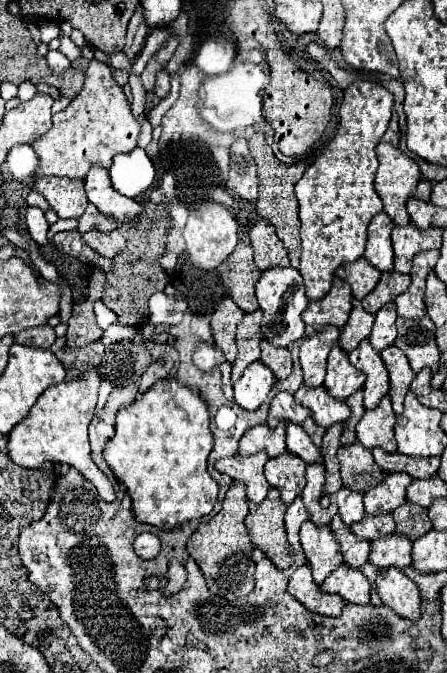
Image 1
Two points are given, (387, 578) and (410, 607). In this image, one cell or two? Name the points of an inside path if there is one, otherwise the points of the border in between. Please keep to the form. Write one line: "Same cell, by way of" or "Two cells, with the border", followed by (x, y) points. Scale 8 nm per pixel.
Same cell, by way of (396, 591), (404, 597)

